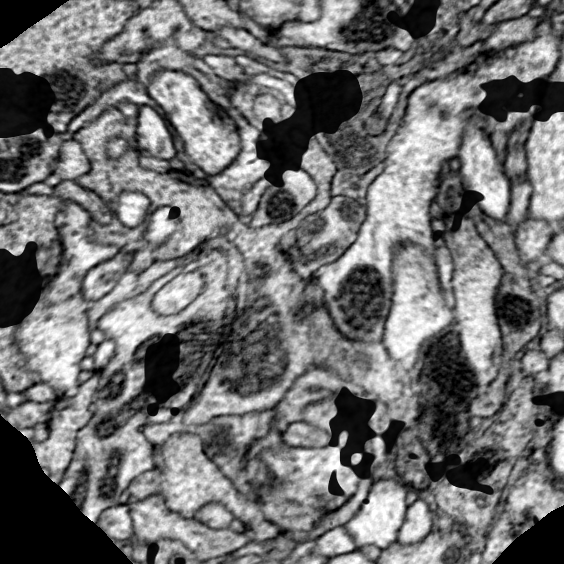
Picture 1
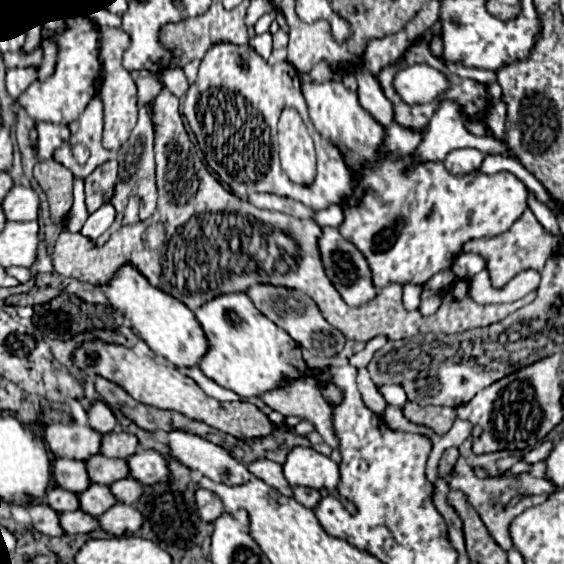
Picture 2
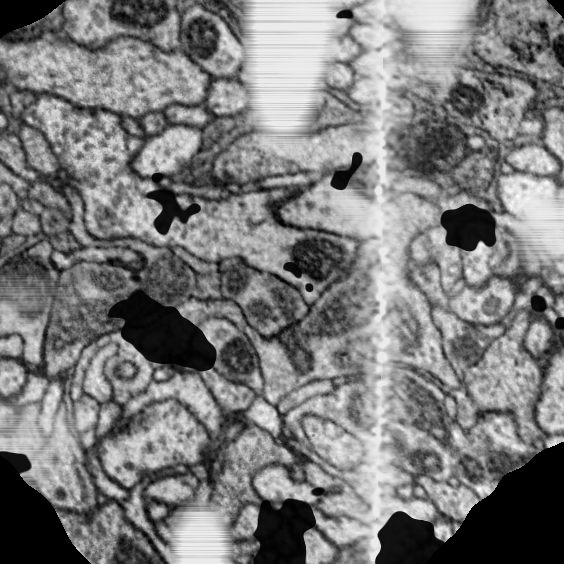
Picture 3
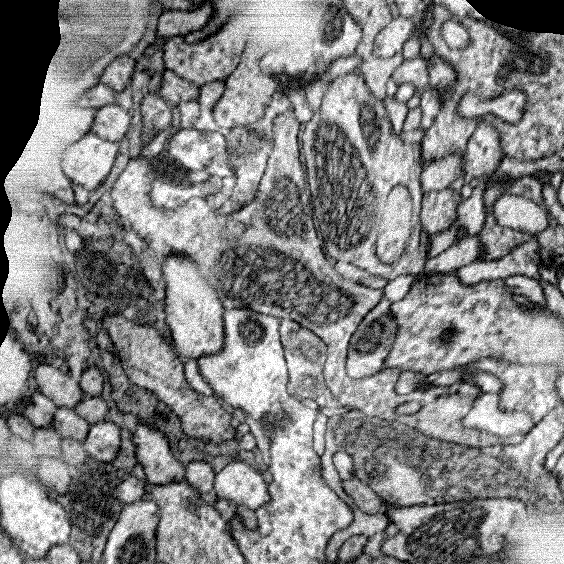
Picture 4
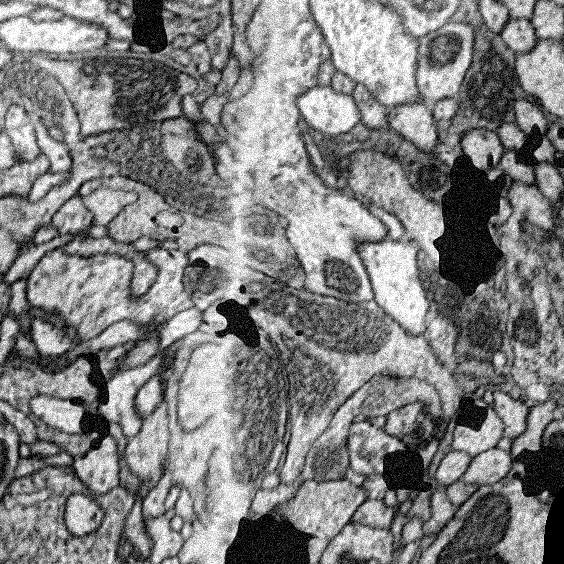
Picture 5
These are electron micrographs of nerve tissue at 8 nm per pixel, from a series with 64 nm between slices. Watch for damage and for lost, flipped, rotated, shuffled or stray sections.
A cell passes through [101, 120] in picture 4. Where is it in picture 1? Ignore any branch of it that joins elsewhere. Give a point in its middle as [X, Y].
[335, 541]

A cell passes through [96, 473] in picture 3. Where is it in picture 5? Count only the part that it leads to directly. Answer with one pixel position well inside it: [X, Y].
[18, 307]

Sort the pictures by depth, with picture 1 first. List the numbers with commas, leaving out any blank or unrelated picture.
1, 3, 5, 4, 2

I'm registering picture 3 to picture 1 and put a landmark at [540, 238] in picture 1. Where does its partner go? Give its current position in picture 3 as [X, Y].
[216, 92]

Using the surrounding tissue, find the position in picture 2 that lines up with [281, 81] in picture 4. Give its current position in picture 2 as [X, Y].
[151, 72]

